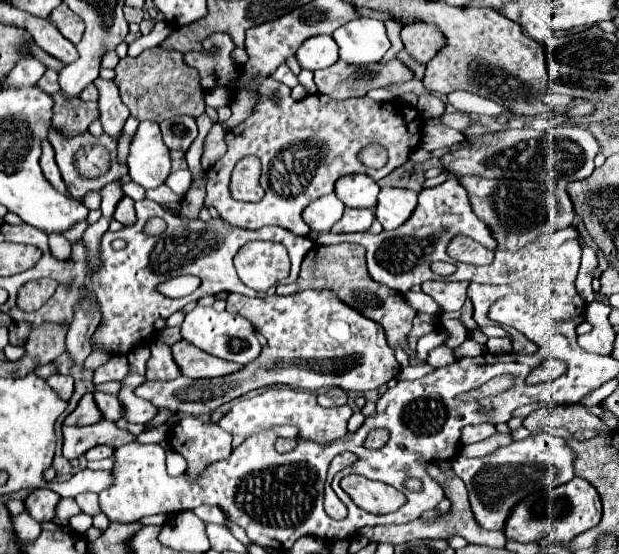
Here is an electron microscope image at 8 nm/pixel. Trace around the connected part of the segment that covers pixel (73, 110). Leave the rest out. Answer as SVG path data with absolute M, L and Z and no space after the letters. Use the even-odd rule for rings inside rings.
M62 92L52 94L54 116L52 122L60 124L64 132L84 132L98 118L98 103L84 102L80 98L64 98Z

